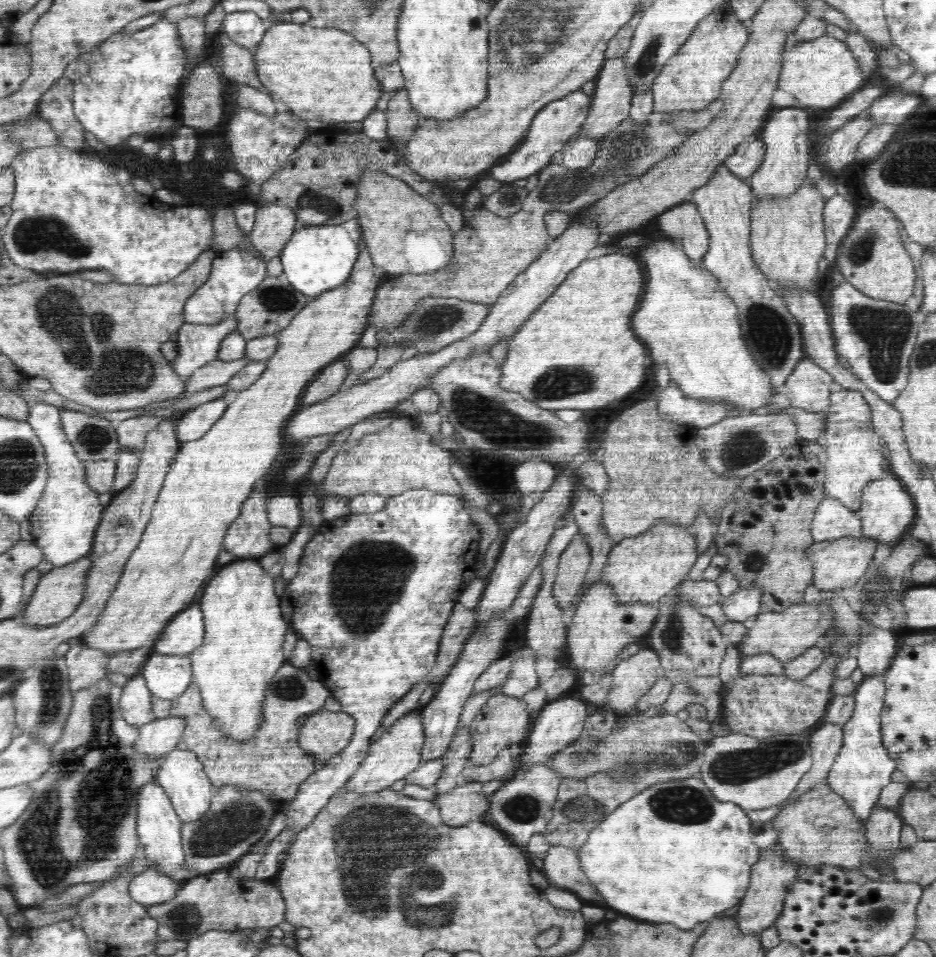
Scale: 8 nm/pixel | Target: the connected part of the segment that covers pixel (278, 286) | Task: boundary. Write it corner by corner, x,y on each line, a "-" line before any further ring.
284,277
267,278
256,289
252,289
239,302
235,312
235,328
246,341
272,335
286,328
290,321
308,304
308,298
298,289
292,287

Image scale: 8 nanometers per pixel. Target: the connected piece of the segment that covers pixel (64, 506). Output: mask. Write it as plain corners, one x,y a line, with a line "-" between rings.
42,401
33,402
27,416
27,421
44,447
50,471
44,493
29,518
32,538
34,544
42,549
45,560
55,567
88,556
105,511
105,506
98,500
99,494
92,491
86,483
85,464
78,458
77,452
63,431
59,409

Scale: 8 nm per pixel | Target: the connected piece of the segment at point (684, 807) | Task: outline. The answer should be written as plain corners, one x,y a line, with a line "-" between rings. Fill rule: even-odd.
697,776
656,783
644,788
640,791
640,794
636,794
630,800
622,803
592,830
590,836
577,850
580,868
590,878
589,881
596,886
596,890
602,894
602,898
608,902
608,906
620,910
622,914
628,914
628,916
634,916
634,918
640,918
640,920
650,920
650,922
670,922
680,930
692,930
698,922
704,923
704,920
718,917
722,915
724,910
736,906
748,890
751,878
750,870
758,862
758,856
760,856
762,850
752,842
751,821
746,813
738,804
718,801
712,791
702,782
702,779

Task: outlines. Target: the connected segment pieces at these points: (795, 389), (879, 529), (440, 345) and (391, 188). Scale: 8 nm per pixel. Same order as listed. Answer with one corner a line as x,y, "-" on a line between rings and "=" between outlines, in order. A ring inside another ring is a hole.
805,358
796,363
788,380
783,384
782,392
794,407
817,413
829,408
832,382
829,372
=
886,472
880,480
874,480
866,486
860,510
862,535
873,538
880,544
899,542
914,525
917,514
913,497
892,472
=
459,298
420,299
417,307
402,321
395,333
396,344
404,347
403,359
439,352
457,340
476,332
489,313
489,308
490,305
=
366,170
358,182
358,196
356,196
358,221
362,227
362,238
367,247
367,253
376,266
381,266
388,277
396,275
422,275
423,273
438,272
444,269
454,254
451,229
446,220
442,219
438,208
432,205
424,196
406,184
403,180
390,176
379,170

